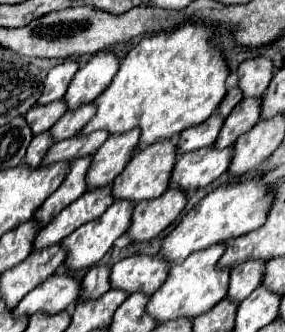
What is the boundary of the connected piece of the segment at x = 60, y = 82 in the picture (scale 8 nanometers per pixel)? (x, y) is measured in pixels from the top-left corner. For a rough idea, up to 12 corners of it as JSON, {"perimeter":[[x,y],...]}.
{"perimeter":[[72,60],[54,66],[44,80],[36,106],[60,100],[78,64]]}

